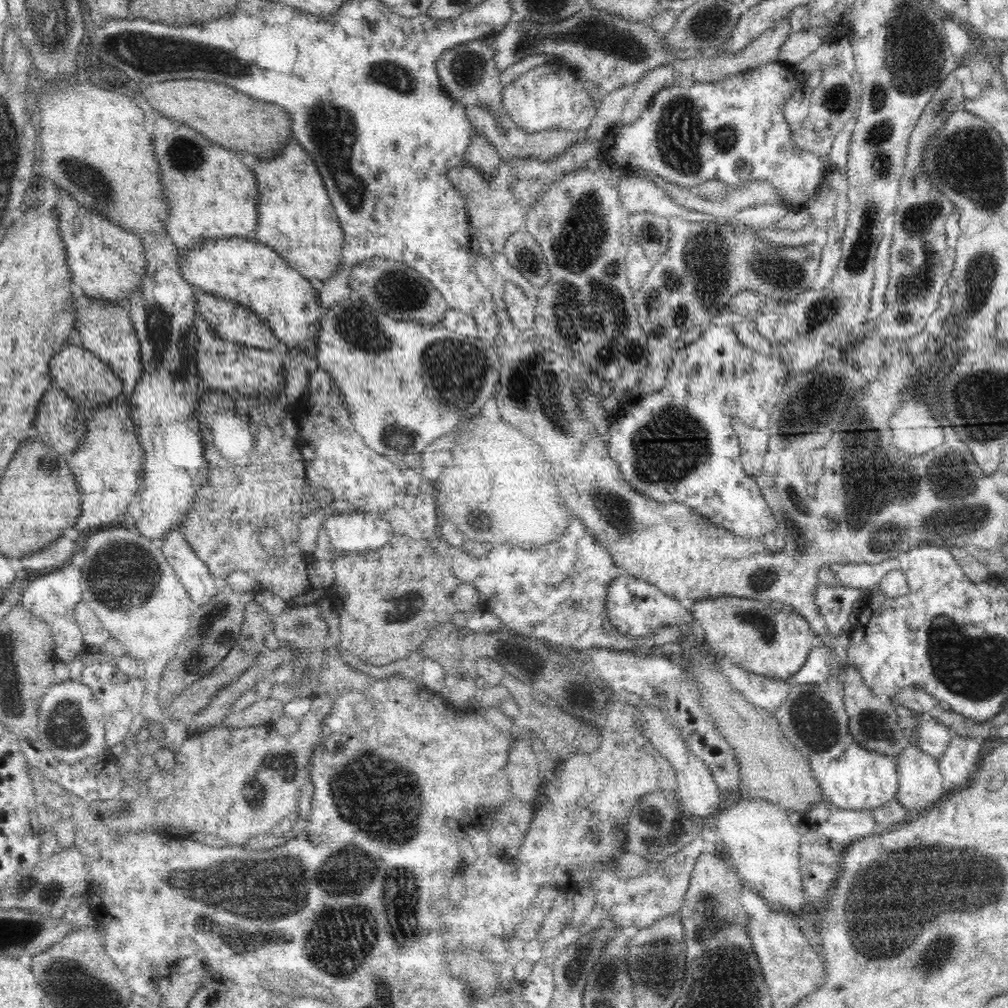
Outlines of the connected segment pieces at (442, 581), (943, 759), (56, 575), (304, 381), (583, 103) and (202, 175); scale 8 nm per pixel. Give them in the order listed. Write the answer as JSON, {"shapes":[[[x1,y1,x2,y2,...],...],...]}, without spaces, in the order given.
{"shapes":[[[392,536,390,542,387,542,380,550,374,550,374,552,366,552,366,554,360,554,360,552,352,552,348,556,342,556,338,560,334,560,334,570,335,581,334,587,334,606,336,606,336,612,340,618,340,630,339,634,339,648,336,648,340,655,342,652,348,652,356,657,358,657,362,662,368,664,374,664,376,666,382,666,385,664,393,663,394,661,399,661,401,663,408,662,413,656,419,651,419,646,433,633,434,627,442,626,446,622,452,622,452,616,456,612,463,612,465,614,470,614,472,611,481,609,479,602,480,593,474,590,470,584,458,580,452,570,448,570,448,566,444,566,444,562,440,562,440,554,436,553,436,550,432,548,432,545,428,544,428,541,424,539,414,540,409,536]],[[953,735,950,748,937,758,940,772,945,776,951,789,964,788,972,780,972,770,986,751,980,744,982,742]],[[66,562,60,570,56,572,50,572,48,576,40,576,24,590,24,596,22,596,22,604,32,610,32,614,36,616,42,616,46,620,46,624,50,626,52,630,52,636,54,636,54,642,56,642,55,650,56,656,70,664,72,660,82,652,85,647,85,642,74,620,74,606,82,600,82,589,80,588,80,572,81,568,75,566,73,563]],[[288,349,284,354,283,370,286,379,286,394,288,406,294,406,303,398,304,391,308,388,310,375,313,371,320,370,315,358,304,351]],[[544,64,529,70,504,86,501,93,506,112,522,131,529,133,550,129,590,132,591,120,595,118,600,102,589,95,576,72,556,64]],[[170,118,156,120,154,136,154,152,160,164,160,182,164,186,164,198,168,200,165,228,180,257,203,242,220,240,222,237,254,238,259,194,255,174,250,172,242,158,232,150,224,150,224,146,212,144,200,132]]]}

